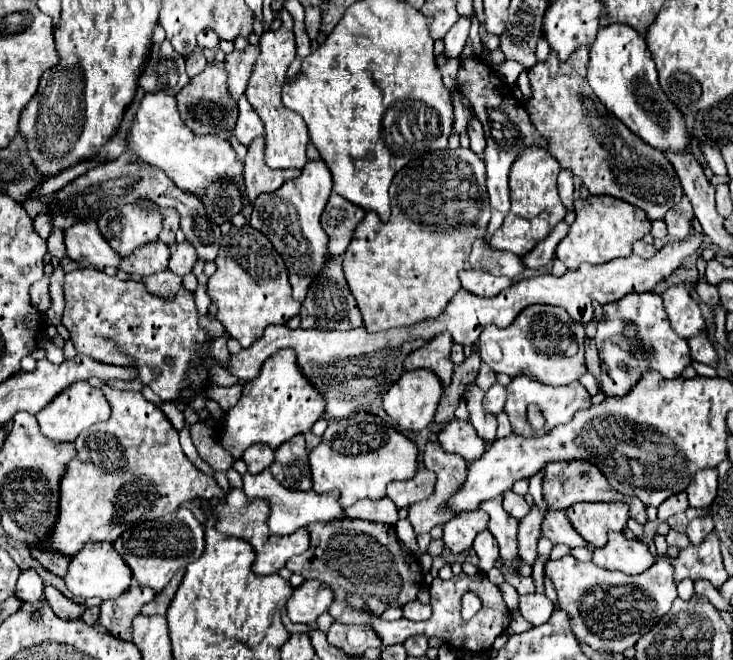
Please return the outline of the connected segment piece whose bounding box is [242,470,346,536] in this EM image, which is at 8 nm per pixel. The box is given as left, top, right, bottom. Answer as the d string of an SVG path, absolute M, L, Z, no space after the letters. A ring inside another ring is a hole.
M262 470L260 474L250 474L246 472L242 476L244 480L244 492L250 498L264 498L270 504L270 518L268 518L268 526L274 534L292 534L308 524L314 522L334 522L334 520L342 520L346 518L344 508L340 506L340 492L332 490L326 494L316 494L314 490L310 492L300 492L300 490L290 490L284 488L276 478L272 478L270 470Z

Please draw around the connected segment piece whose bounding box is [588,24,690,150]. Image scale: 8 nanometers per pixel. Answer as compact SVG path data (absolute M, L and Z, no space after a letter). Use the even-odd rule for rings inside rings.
M610 24L598 30L590 46L588 84L600 102L644 142L658 150L684 150L690 144L682 114L670 106L660 90L656 66L648 54L644 36L632 30L632 26Z

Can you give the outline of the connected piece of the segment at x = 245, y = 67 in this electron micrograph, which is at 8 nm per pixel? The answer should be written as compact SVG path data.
M250 44L244 50L234 50L232 54L226 56L228 86L230 86L230 94L234 100L238 100L244 94L258 56L260 56L260 48L250 46Z

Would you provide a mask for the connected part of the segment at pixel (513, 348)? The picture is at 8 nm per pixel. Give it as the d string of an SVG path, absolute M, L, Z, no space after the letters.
M530 306L518 314L512 326L504 330L486 326L480 334L478 350L482 362L498 374L508 374L510 378L524 374L548 386L564 386L586 374L584 342L586 326L572 320L566 310L556 306Z

